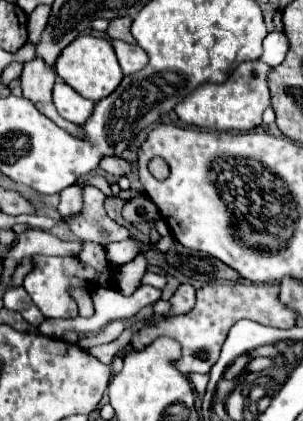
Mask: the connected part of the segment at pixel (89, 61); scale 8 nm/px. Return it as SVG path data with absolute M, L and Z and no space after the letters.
M81 35L69 47L65 47L63 55L59 55L59 59L55 61L55 71L67 85L71 85L79 95L91 101L99 101L109 93L113 93L123 79L123 73L111 43L95 35Z

